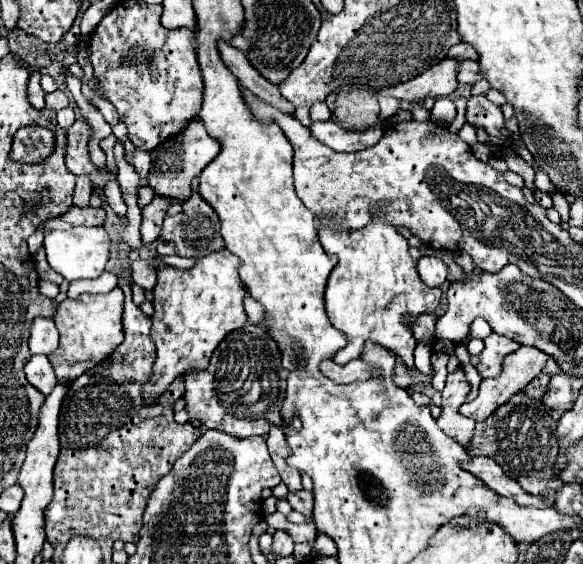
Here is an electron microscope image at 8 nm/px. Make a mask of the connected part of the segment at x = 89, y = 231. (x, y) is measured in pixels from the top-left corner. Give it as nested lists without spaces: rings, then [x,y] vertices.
[[[73,227],[69,231],[49,231],[45,235],[43,247],[45,247],[51,269],[63,275],[67,283],[73,283],[77,279],[99,277],[105,271],[109,249],[111,249],[111,239],[103,227]]]

